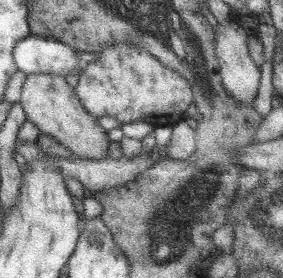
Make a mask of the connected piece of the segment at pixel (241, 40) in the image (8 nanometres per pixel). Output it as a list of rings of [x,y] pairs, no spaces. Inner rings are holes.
[[[232,20],[228,26],[218,24],[215,42],[224,89],[236,102],[251,105],[258,95],[261,68],[248,53],[249,34],[240,23]]]

